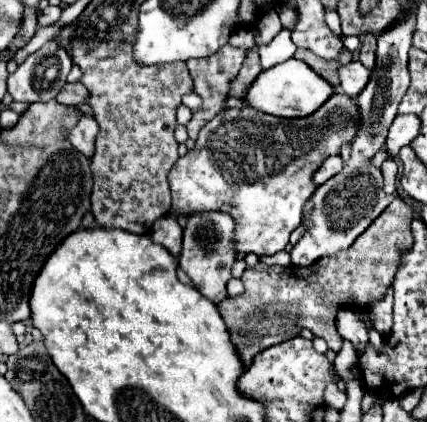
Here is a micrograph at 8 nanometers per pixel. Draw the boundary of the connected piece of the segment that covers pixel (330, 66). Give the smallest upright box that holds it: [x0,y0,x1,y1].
[293,50,351,90]

